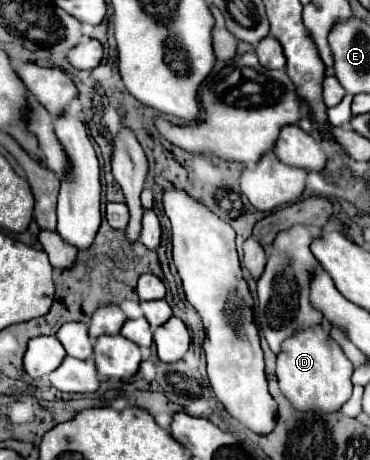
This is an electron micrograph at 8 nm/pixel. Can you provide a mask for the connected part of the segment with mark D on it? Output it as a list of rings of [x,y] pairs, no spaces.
[[[321,325],[285,339],[281,353],[277,355],[277,379],[281,393],[297,411],[339,411],[351,397],[351,375],[353,363],[345,357],[343,349],[329,339]]]

